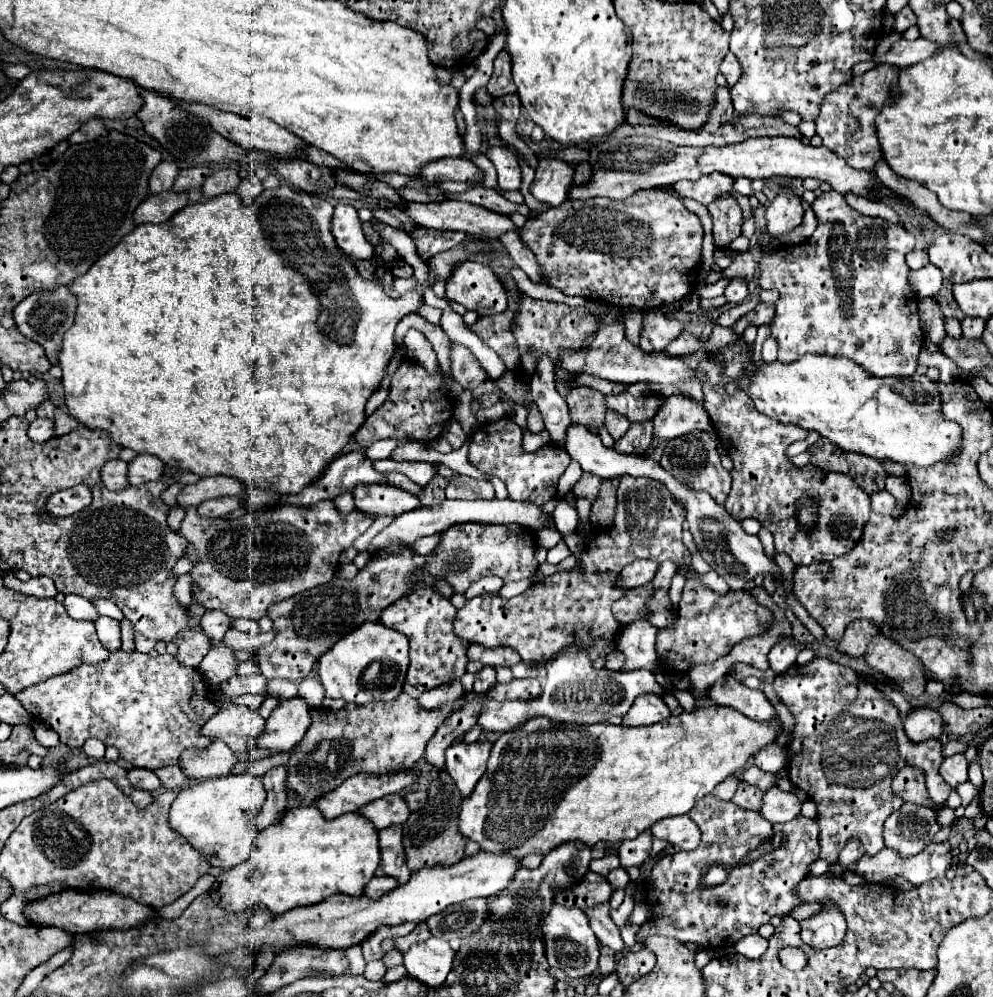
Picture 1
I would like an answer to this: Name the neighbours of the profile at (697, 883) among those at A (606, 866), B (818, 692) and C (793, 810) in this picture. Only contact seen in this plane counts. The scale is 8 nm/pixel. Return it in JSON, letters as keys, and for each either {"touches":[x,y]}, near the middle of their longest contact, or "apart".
{"A":"apart","B":{"touches":[817,837]},"C":{"touches":[777,822]}}

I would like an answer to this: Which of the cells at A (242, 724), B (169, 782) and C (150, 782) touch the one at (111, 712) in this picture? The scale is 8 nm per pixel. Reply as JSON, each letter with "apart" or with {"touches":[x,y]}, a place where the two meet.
{"A":{"touches":[204,724]},"B":{"touches":[165,765]},"C":{"touches":[144,767]}}

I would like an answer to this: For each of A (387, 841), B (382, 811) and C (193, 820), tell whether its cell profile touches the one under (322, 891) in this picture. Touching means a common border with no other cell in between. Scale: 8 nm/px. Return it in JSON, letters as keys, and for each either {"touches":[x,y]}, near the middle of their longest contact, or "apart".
{"A":{"touches":[379,847]},"B":{"touches":[369,820]},"C":{"touches":[247,857]}}

